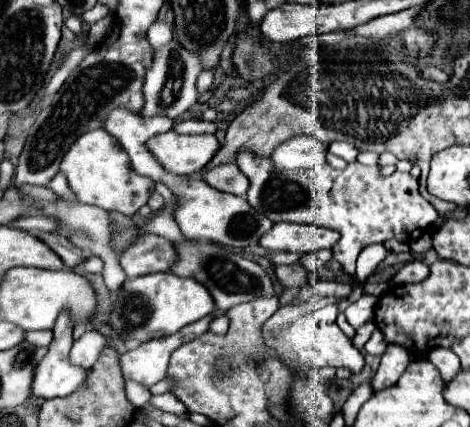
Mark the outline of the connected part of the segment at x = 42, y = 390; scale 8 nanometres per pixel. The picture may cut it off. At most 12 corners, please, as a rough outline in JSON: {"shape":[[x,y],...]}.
{"shape":[[69,311],[53,327],[49,351],[35,369],[33,397],[65,397],[87,371],[67,361],[73,342]]}

